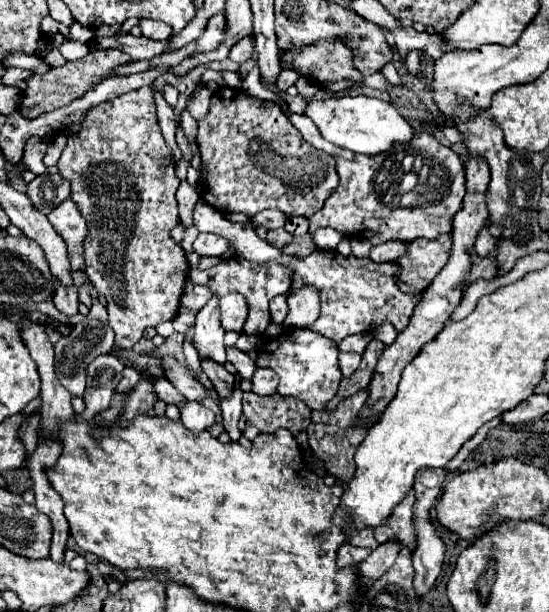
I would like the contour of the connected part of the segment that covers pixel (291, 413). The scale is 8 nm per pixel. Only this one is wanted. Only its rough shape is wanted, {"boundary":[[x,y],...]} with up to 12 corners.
{"boundary":[[243,395],[243,415],[263,433],[299,435],[311,409],[295,397]]}

